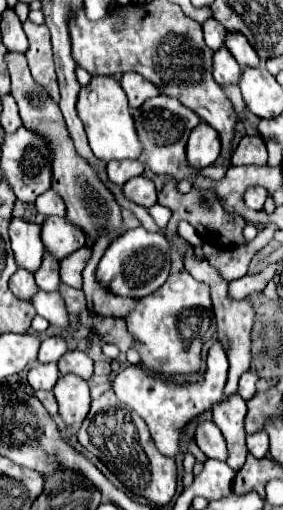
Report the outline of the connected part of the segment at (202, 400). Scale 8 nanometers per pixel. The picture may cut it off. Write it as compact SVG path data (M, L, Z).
M216 341L208 349L206 369L198 377L198 381L180 385L172 379L164 379L156 373L148 373L140 365L128 365L126 369L120 369L120 373L116 375L114 393L120 399L120 403L132 407L148 423L148 429L152 433L152 439L154 439L158 451L164 453L166 457L176 457L180 453L180 439L182 439L184 427L192 419L200 417L202 413L212 411L212 407L222 401L226 377L228 377L228 357L226 357L226 351L222 349L222 345Z

